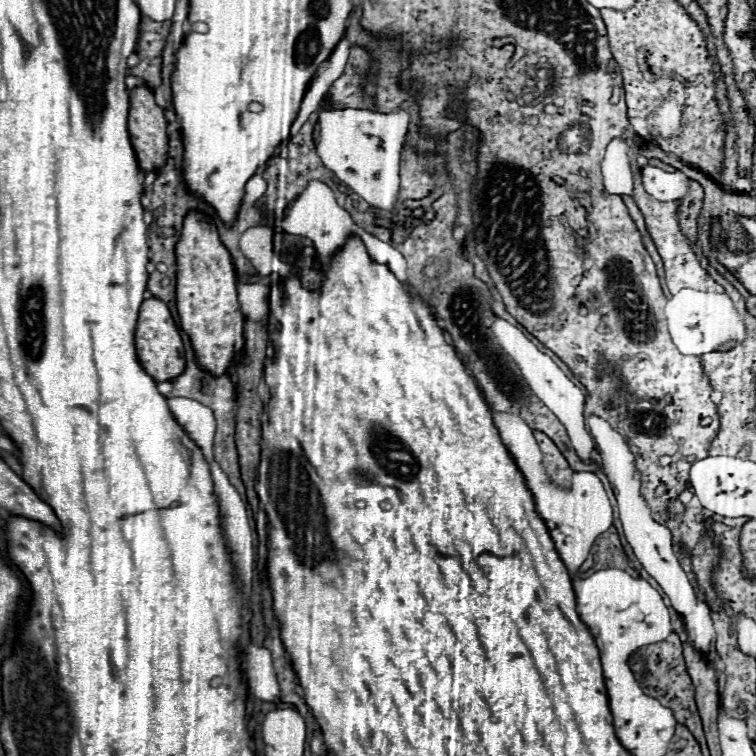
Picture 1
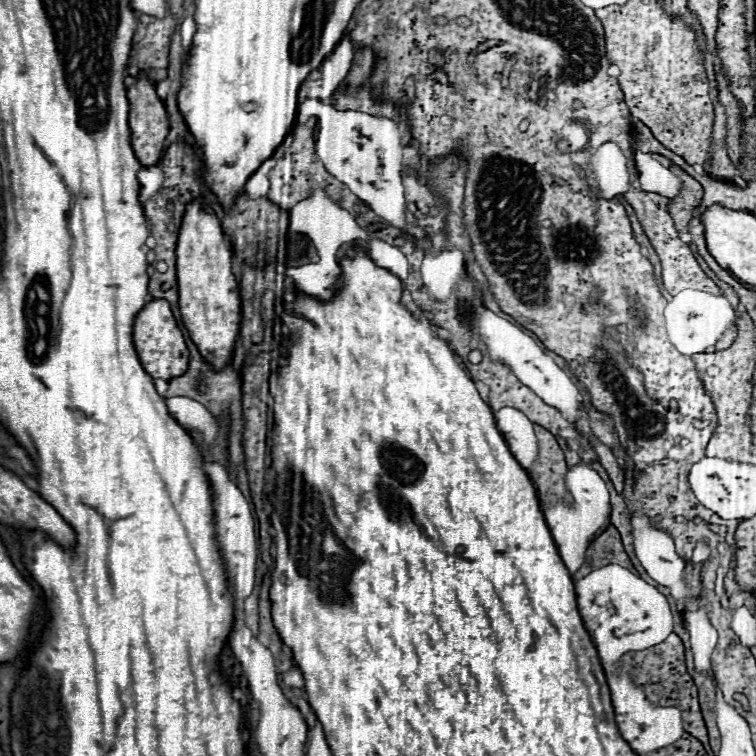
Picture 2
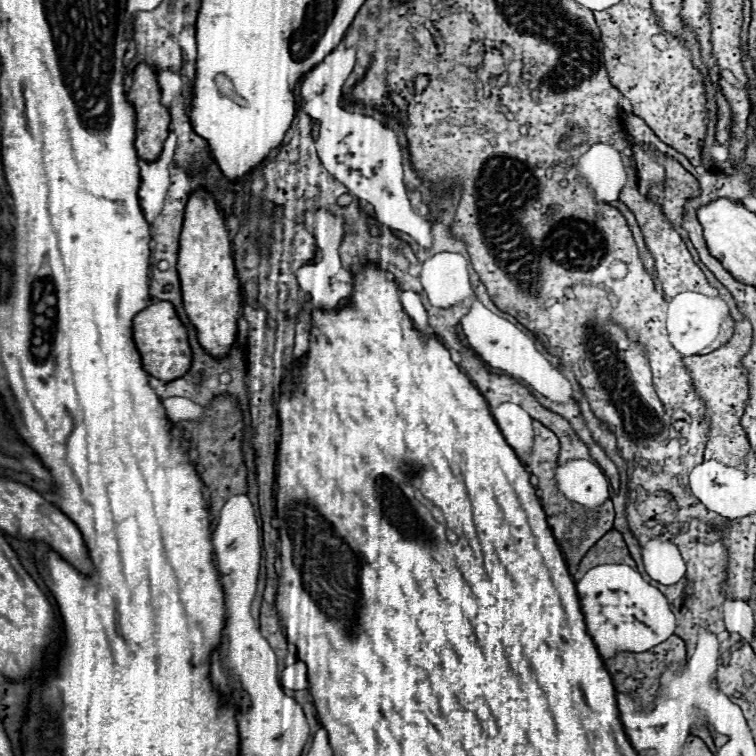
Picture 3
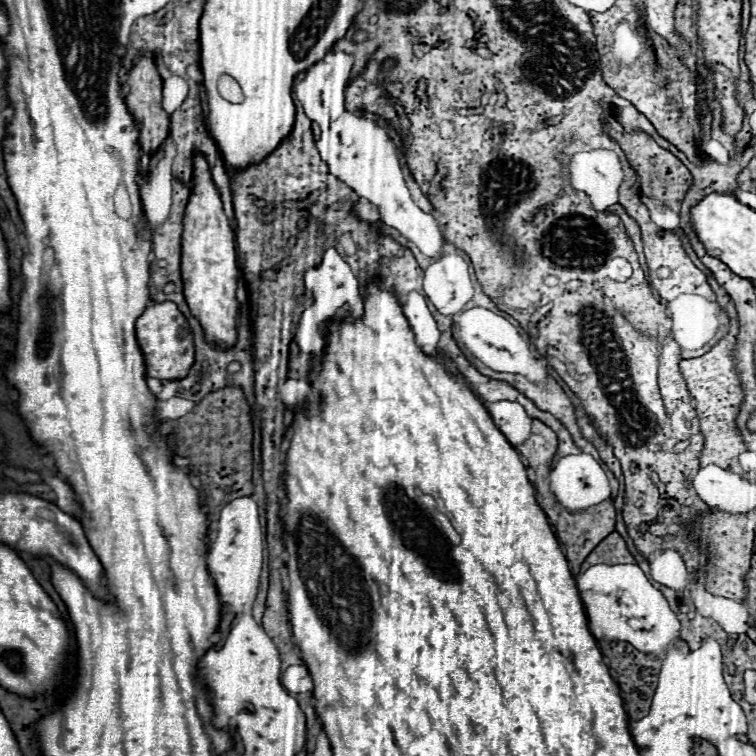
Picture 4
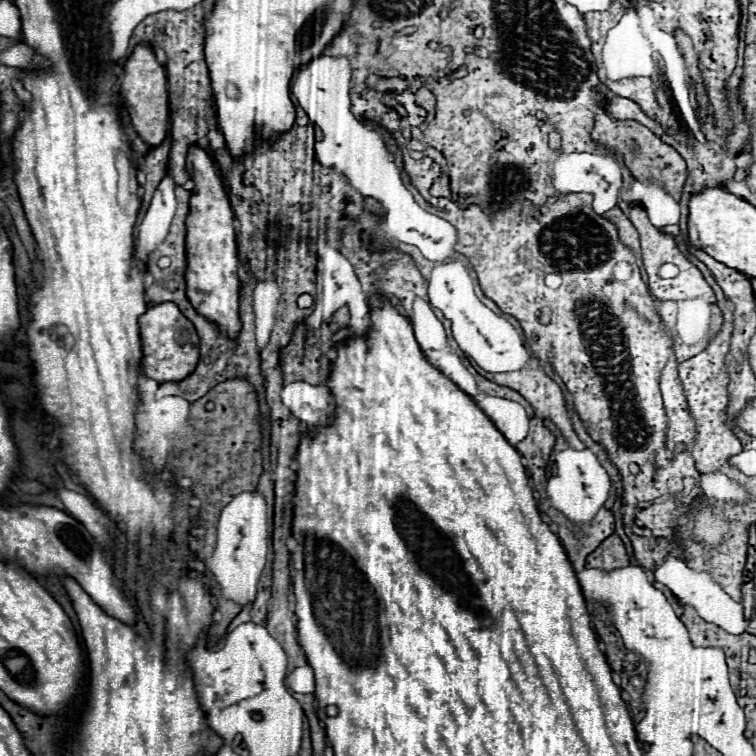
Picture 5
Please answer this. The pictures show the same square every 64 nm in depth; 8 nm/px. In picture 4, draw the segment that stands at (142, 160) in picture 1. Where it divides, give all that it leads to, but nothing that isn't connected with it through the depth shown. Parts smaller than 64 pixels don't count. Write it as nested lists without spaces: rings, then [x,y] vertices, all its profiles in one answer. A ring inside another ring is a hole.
[[[140,56],[138,62],[132,66],[132,70],[128,72],[128,76],[130,78],[126,84],[130,86],[130,94],[126,96],[126,106],[130,108],[130,114],[134,116],[134,122],[138,126],[138,132],[140,132],[138,142],[142,150],[146,154],[154,154],[168,138],[168,132],[170,132],[170,116],[162,108],[162,76],[152,56]]]

